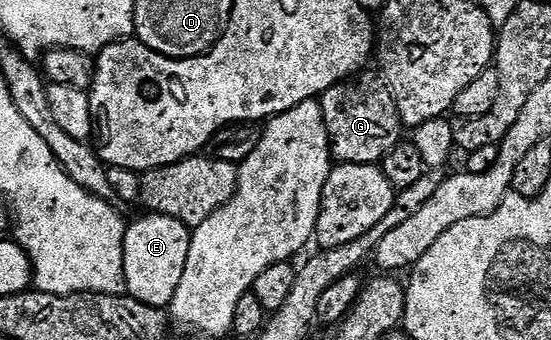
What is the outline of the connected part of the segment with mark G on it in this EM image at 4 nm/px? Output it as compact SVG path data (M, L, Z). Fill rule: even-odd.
M363 71L353 79L347 79L338 85L328 87L328 91L324 91L321 95L322 115L330 140L330 152L335 162L348 165L378 165L382 156L392 147L396 147L403 136L404 126L390 89L377 72L370 72Z

